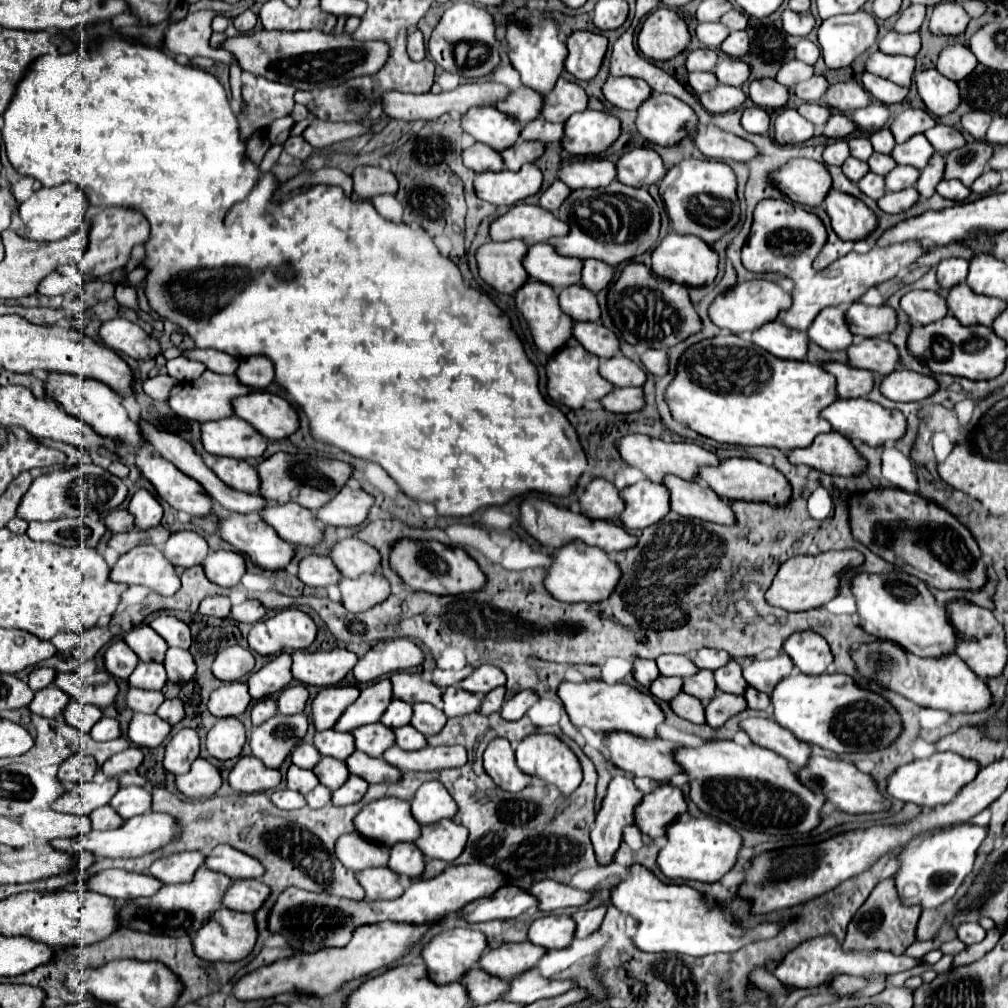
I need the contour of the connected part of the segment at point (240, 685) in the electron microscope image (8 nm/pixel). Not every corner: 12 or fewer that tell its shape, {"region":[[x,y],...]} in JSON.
{"region":[[226,682],[208,698],[208,712],[240,716],[250,704],[244,682]]}

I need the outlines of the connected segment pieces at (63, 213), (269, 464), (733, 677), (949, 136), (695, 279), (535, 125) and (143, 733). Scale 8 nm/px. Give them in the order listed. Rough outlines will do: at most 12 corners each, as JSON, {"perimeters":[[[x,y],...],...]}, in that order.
{"perimeters":[[[72,182],[40,188],[18,206],[18,236],[54,242],[86,218]],[[278,452],[260,462],[260,496],[318,510],[350,464]],[[736,660],[714,672],[716,688],[742,694],[746,680]],[[936,124],[924,136],[940,154],[966,142],[960,130]],[[668,232],[652,250],[654,274],[712,284],[718,254],[698,236]],[[544,118],[528,122],[520,138],[540,142],[560,142],[562,124]],[[136,712],[128,738],[144,748],[156,748],[170,724],[156,714]]]}

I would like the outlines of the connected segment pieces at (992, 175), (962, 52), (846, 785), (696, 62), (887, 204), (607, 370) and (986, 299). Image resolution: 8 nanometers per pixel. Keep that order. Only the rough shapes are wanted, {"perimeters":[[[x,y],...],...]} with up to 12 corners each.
{"perimeters":[[[986,170],[970,190],[988,194],[1000,184],[1000,174]],[[950,44],[936,70],[958,82],[976,68],[968,46]],[[812,754],[796,776],[848,814],[890,806],[870,774]],[[696,48],[688,52],[686,68],[712,70],[718,54]],[[916,188],[886,192],[878,208],[888,214],[906,212],[920,194]],[[622,354],[598,372],[614,386],[642,386],[646,372]],[[968,284],[948,290],[948,312],[966,326],[990,326],[1006,308]]]}

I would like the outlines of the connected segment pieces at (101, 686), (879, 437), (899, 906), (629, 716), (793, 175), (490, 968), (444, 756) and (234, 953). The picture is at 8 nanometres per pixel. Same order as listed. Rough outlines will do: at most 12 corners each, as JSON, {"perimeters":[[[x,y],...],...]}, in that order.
{"perimeters":[[[108,672],[58,674],[54,686],[80,704],[110,706],[118,694]],[[868,398],[836,400],[820,416],[852,442],[882,446],[906,418]],[[894,878],[876,884],[842,946],[902,954],[920,906],[904,906]],[[562,682],[574,726],[654,738],[664,714],[630,684]],[[792,158],[772,182],[802,206],[832,188],[822,162]],[[532,942],[484,952],[478,966],[502,980],[534,968],[546,950]],[[390,746],[382,758],[398,770],[442,770],[466,764],[464,746]],[[220,908],[196,932],[196,956],[236,962],[256,944],[254,916]]]}

